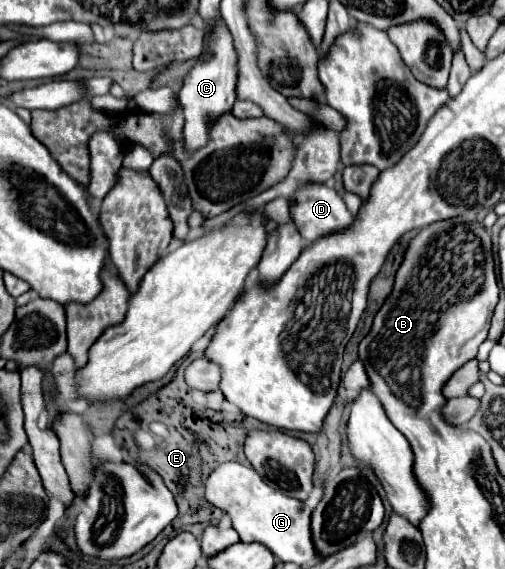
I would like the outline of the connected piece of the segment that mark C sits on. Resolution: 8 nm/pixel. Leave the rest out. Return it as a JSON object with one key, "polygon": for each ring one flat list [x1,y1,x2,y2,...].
{"polygon":[[220,18,214,26,204,28,204,52,210,54,210,58,200,60,194,64,192,72,184,78,184,88,180,88,178,98,184,108,184,142,188,150,198,150,208,142,208,128,210,124,220,118,224,112,232,108,236,102,236,48,232,44,232,34,228,32,226,22]]}

